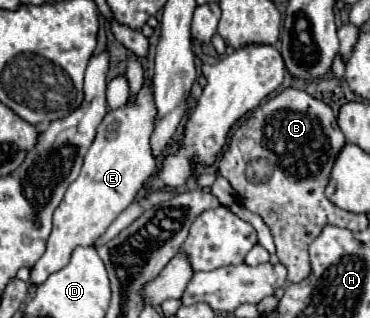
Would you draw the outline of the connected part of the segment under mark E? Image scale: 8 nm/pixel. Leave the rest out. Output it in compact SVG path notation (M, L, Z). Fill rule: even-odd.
M144 86L136 104L110 110L98 126L96 138L88 148L80 176L68 186L62 202L54 210L52 232L46 242L46 252L30 268L30 284L40 286L46 278L62 270L76 246L94 246L94 242L106 232L106 228L124 212L144 186L148 176L156 170L156 158L150 150L150 136L154 128L156 106L150 90Z

